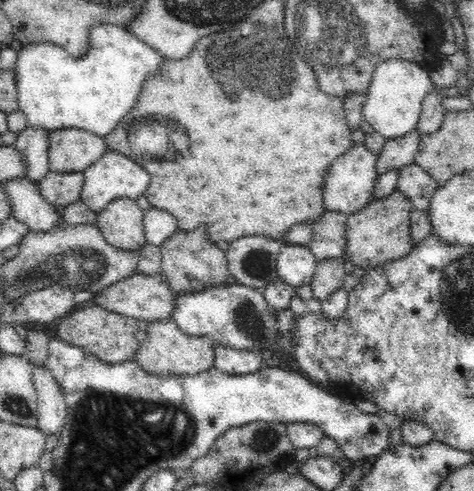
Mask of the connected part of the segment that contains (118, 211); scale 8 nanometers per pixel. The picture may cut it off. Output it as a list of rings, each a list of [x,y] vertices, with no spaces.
[[[120,198],[97,213],[95,226],[111,247],[122,251],[136,251],[146,245],[143,217],[144,212],[135,199]]]

